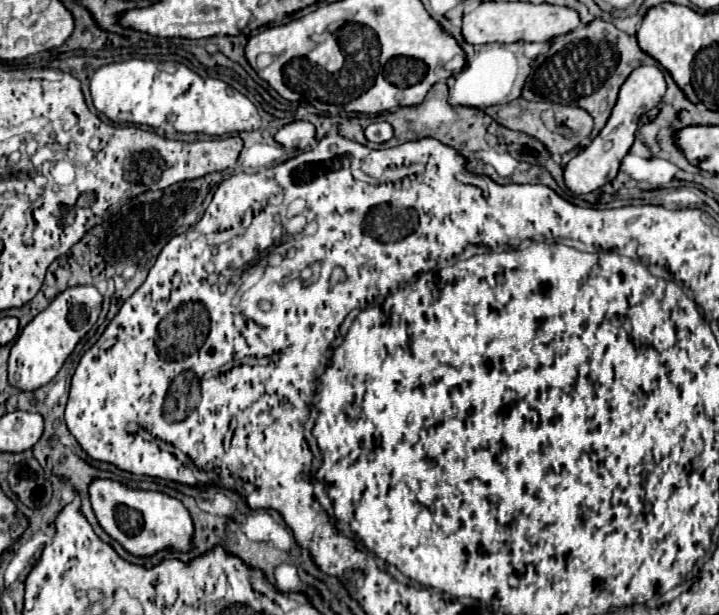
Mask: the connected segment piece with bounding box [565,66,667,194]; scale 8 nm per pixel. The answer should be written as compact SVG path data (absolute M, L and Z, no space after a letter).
M641 66L631 72L631 76L621 86L619 100L617 100L605 128L601 130L601 134L591 142L591 146L583 148L583 152L579 152L565 166L565 184L573 194L593 192L617 176L621 160L627 156L629 148L633 146L639 116L649 112L651 108L655 108L655 104L659 104L659 100L663 100L665 92L667 92L667 84L665 84L663 72L657 66Z

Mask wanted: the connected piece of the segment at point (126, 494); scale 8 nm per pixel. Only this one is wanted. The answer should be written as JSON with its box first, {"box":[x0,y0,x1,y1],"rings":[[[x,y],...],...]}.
{"box":[89,478,193,556],"rings":[[[93,478],[89,484],[89,498],[101,528],[115,538],[127,552],[135,556],[153,556],[155,552],[173,546],[173,550],[189,550],[193,522],[187,508],[165,492],[133,490],[121,482],[107,478]]]}

